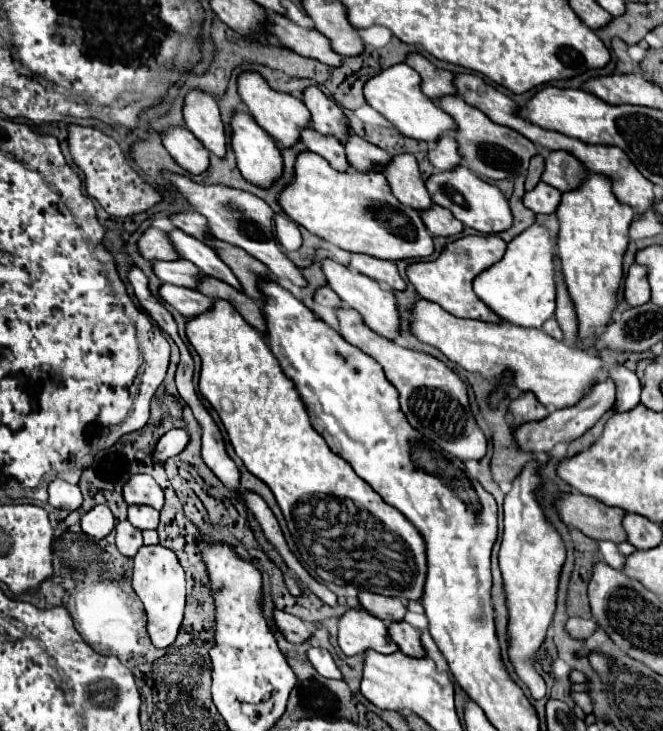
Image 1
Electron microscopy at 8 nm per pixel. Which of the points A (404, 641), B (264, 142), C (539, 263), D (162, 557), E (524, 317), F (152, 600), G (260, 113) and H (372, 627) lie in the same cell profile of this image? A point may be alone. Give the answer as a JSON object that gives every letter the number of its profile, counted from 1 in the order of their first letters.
{"A":1,"B":2,"C":3,"D":4,"E":3,"F":4,"G":5,"H":6}

